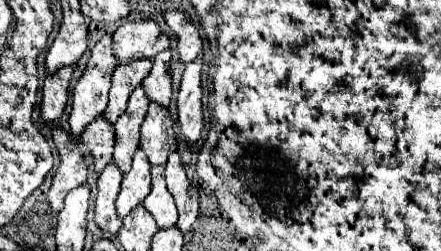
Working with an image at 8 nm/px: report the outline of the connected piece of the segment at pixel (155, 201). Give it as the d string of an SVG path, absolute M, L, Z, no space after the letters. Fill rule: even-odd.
M164 165L152 167L152 191L142 201L142 205L152 213L152 217L156 219L160 229L176 225L178 213L176 213L176 205L172 201L172 195L168 193L166 181L164 181Z

